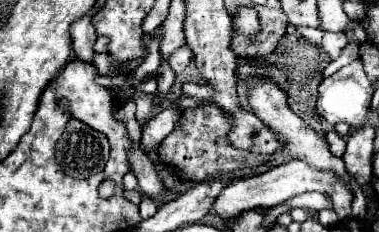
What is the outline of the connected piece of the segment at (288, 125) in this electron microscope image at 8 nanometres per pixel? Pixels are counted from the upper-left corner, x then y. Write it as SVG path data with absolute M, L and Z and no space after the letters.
M266 79L262 85L254 87L252 93L250 93L250 105L252 109L256 111L256 115L270 127L274 129L276 133L280 133L280 137L284 139L284 155L286 157L296 157L296 159L302 159L306 163L310 163L312 167L318 167L318 169L330 169L334 171L336 175L348 179L348 173L344 169L344 161L340 157L334 157L330 151L328 151L328 143L324 137L320 137L314 129L308 129L306 123L288 107L288 101L286 101L286 91L282 91L274 81Z

